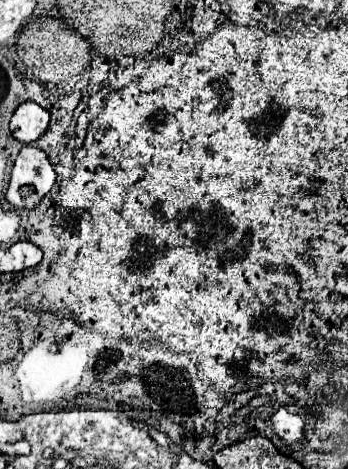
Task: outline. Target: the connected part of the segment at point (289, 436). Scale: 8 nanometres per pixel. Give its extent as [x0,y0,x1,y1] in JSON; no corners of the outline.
[271,408,305,444]

